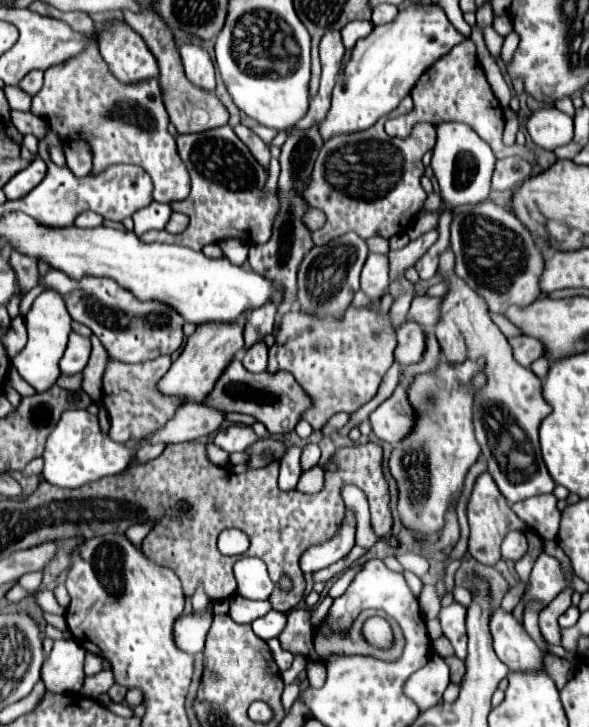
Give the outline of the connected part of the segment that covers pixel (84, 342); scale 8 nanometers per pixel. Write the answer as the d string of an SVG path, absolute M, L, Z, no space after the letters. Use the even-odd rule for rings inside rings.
M77 333L69 335L69 345L65 355L61 357L59 369L63 375L73 375L73 373L81 373L89 361L89 353L91 353L91 341L87 337L81 337Z

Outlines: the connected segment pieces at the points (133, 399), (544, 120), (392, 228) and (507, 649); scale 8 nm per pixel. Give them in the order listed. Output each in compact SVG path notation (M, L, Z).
M163 355L157 359L149 359L135 365L125 365L121 361L109 361L103 377L103 403L111 417L109 437L117 443L125 443L127 439L139 441L141 437L149 437L157 433L183 405L181 397L169 397L157 389L159 379L169 371L171 357Z
M547 105L531 115L527 131L537 147L555 151L557 147L567 145L573 139L573 119L559 109Z
M405 97L401 101L401 105L381 117L373 127L369 127L367 131L359 131L359 133L349 133L349 135L337 135L333 137L331 141L327 141L315 161L315 169L313 169L313 181L311 185L303 191L303 197L305 201L311 205L311 207L317 207L321 209L325 215L327 215L327 223L325 227L317 229L311 233L313 237L313 243L315 245L325 245L329 243L331 239L337 239L341 237L343 233L347 231L355 231L359 237L373 237L373 235L379 235L379 237L393 237L393 235L399 235L399 233L405 233L415 215L421 211L423 207L423 201L427 197L427 193L423 191L421 187L421 177L425 175L425 167L423 167L423 155L427 151L431 151L435 147L435 127L433 125L417 125L413 129L413 133L407 137L407 139L395 139L395 137L389 137L385 133L385 121L391 119L391 117L399 117L399 115L405 115L413 111L413 101L411 97Z
M501 607L493 611L491 635L497 657L515 673L527 673L543 667L543 651L529 637L525 627Z

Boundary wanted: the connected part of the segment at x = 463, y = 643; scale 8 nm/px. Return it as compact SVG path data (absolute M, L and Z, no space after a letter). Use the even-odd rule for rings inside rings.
M451 603L449 607L443 607L439 613L443 635L451 641L455 655L459 659L467 653L467 633L465 633L465 607L459 603Z

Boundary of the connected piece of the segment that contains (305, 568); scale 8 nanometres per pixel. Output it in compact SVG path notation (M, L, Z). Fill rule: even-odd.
M347 509L345 521L343 521L337 537L333 537L331 541L327 541L323 545L311 547L303 553L301 571L303 573L315 573L319 569L325 569L325 567L333 565L335 561L343 559L353 545L355 545L355 517Z

